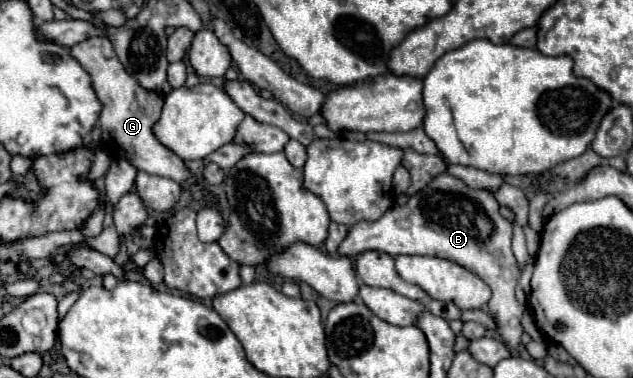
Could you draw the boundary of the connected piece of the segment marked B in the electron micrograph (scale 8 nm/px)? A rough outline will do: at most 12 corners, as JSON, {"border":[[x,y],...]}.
{"border":[[447,173],[349,229],[341,255],[443,257],[491,289],[515,353],[525,305],[513,225]]}

